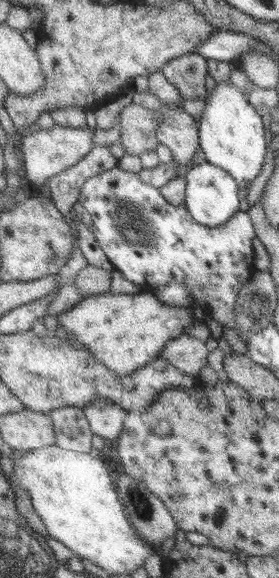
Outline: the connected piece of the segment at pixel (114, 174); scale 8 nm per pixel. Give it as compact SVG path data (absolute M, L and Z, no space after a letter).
M118 167L98 173L81 187L78 201L91 215L91 223L101 250L106 254L114 270L118 270L127 280L135 283L138 288L155 291L163 283L177 281L187 286L191 305L195 301L205 301L207 316L211 316L221 324L221 327L231 327L237 330L233 304L239 289L247 284L254 272L253 238L256 227L248 211L237 211L225 224L215 228L207 228L197 224L195 218L187 212L185 205L173 206L161 194L159 188L145 183L137 173L128 172Z

